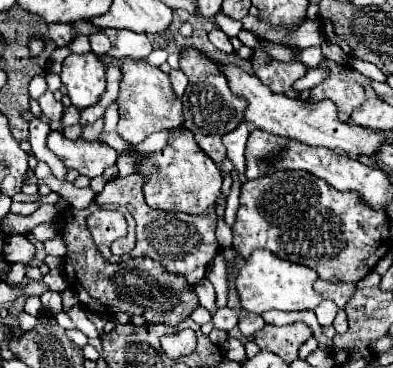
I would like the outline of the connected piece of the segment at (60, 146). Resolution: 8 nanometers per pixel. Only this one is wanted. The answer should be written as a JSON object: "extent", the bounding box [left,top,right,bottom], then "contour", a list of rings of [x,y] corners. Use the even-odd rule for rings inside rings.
{"extent":[48,131,118,179],"contour":[[[50,131],[48,149],[58,159],[62,159],[62,163],[68,169],[76,169],[80,175],[86,175],[90,179],[102,175],[102,171],[106,167],[116,165],[116,159],[118,159],[118,153],[106,143],[100,143],[100,141],[86,143],[80,139],[72,141],[64,137],[64,133],[60,131]]]}

